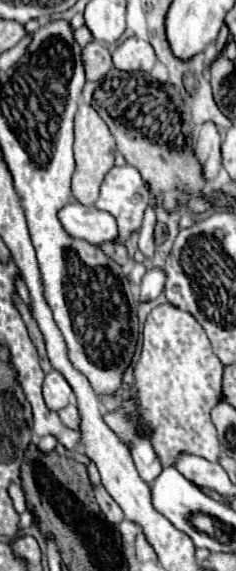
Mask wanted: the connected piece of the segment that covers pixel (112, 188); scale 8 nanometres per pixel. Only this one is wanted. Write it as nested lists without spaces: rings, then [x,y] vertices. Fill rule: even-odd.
[[[123,165],[113,167],[105,175],[95,207],[115,217],[119,229],[119,237],[115,241],[125,243],[135,231],[141,229],[147,203],[149,191],[145,189],[139,171],[131,165]]]

